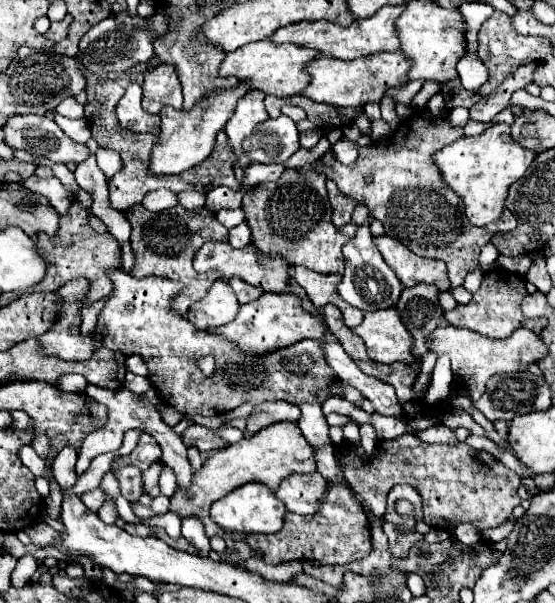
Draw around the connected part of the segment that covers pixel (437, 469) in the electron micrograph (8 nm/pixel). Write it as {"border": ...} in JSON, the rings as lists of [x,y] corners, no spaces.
{"border":[[[404,433],[402,437],[378,443],[374,455],[366,455],[364,449],[356,445],[356,453],[340,447],[336,459],[346,459],[346,463],[342,463],[346,481],[358,497],[368,503],[376,517],[384,515],[386,497],[390,489],[400,483],[408,483],[418,489],[422,497],[424,523],[434,529],[446,529],[446,523],[448,529],[454,529],[460,523],[472,523],[480,531],[486,531],[510,519],[512,509],[522,503],[518,497],[518,475],[492,455],[480,453],[466,443],[432,445],[420,441],[414,433]]]}

